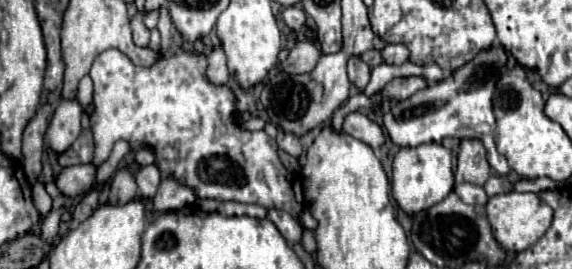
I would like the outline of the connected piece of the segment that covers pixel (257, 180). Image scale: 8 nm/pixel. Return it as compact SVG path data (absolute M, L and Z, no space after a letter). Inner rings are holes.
M104 50L92 64L90 76L94 80L94 106L96 112L90 116L92 134L94 134L94 166L100 166L108 160L114 142L126 140L132 150L144 146L152 148L154 164L160 168L162 180L172 176L180 184L188 184L198 198L214 200L238 200L246 204L260 204L264 208L286 210L294 218L304 208L302 182L298 176L288 172L280 158L276 140L270 138L264 130L250 132L242 130L236 120L236 96L228 86L216 86L206 78L208 58L198 52L180 52L172 56L160 56L152 68L142 68L132 64L128 56L120 50Z

